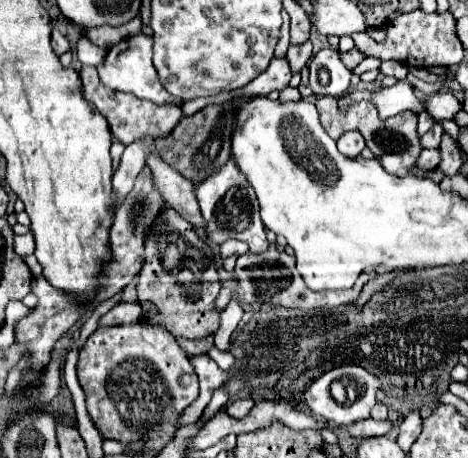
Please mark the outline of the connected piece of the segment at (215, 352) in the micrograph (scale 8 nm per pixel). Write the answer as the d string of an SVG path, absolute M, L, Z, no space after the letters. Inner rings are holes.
M213 345L210 349L210 357L219 365L221 369L227 371L234 364L234 357L229 352L222 352Z

